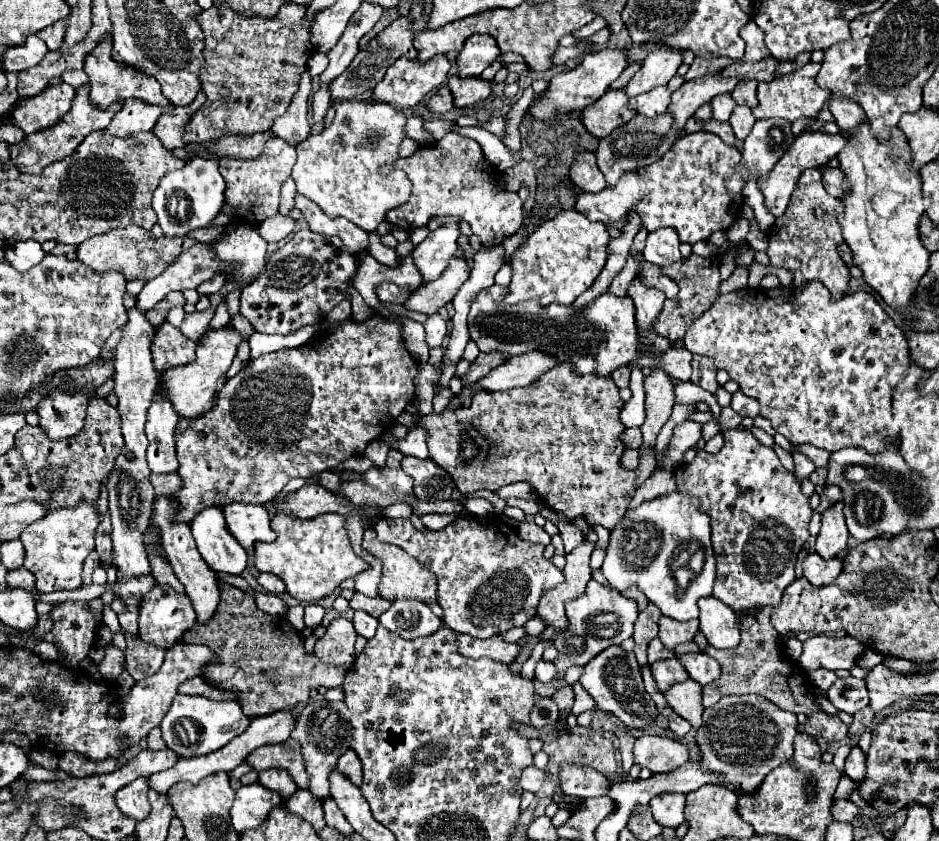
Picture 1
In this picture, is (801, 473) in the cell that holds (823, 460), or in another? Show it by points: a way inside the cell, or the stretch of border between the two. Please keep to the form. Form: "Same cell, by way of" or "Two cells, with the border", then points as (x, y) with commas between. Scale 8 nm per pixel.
Two cells, with the border (794, 448), (795, 450), (798, 450), (799, 452), (806, 454), (811, 459), (811, 462), (815, 464), (816, 467)

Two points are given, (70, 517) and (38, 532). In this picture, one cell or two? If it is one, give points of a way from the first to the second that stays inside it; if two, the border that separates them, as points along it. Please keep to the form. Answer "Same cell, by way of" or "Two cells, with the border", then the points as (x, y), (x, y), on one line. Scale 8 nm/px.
Same cell, by way of (39, 530)

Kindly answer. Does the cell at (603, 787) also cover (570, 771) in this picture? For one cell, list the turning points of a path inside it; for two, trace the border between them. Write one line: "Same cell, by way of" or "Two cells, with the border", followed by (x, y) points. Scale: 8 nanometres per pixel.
Same cell, by way of (589, 781)

